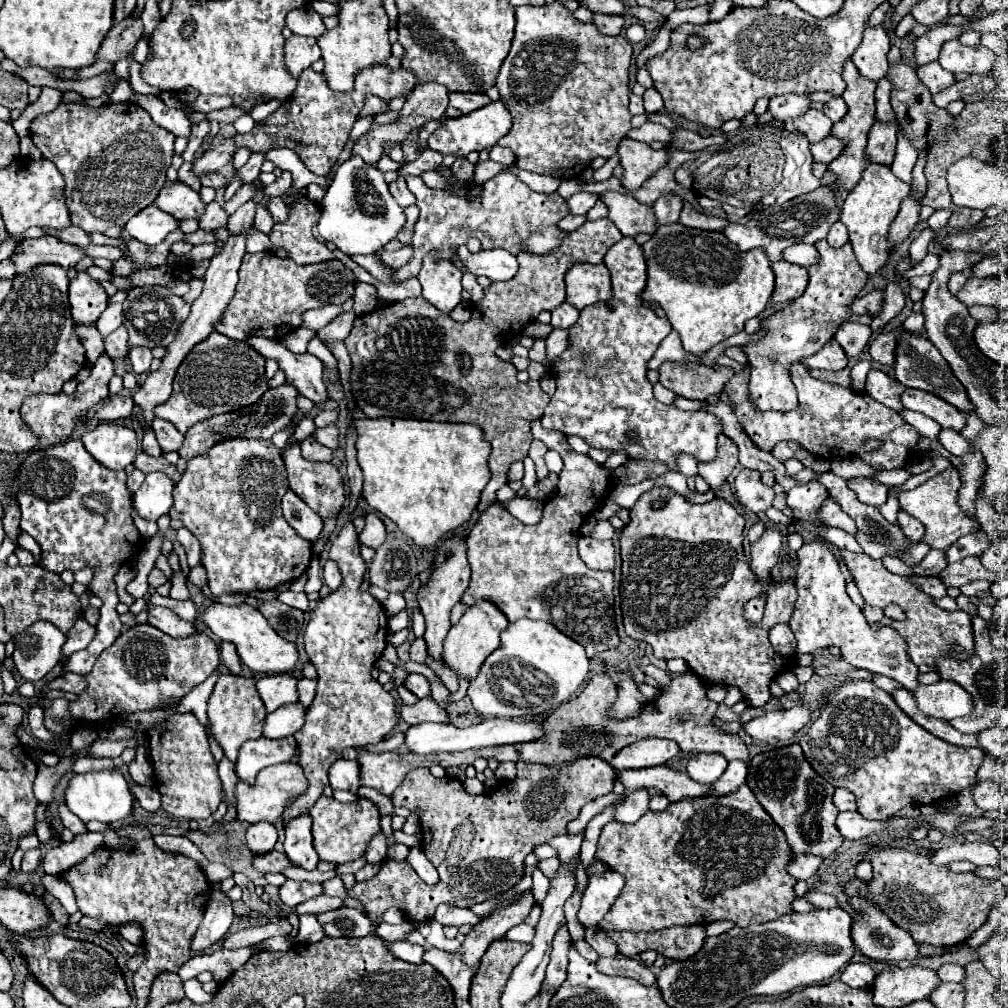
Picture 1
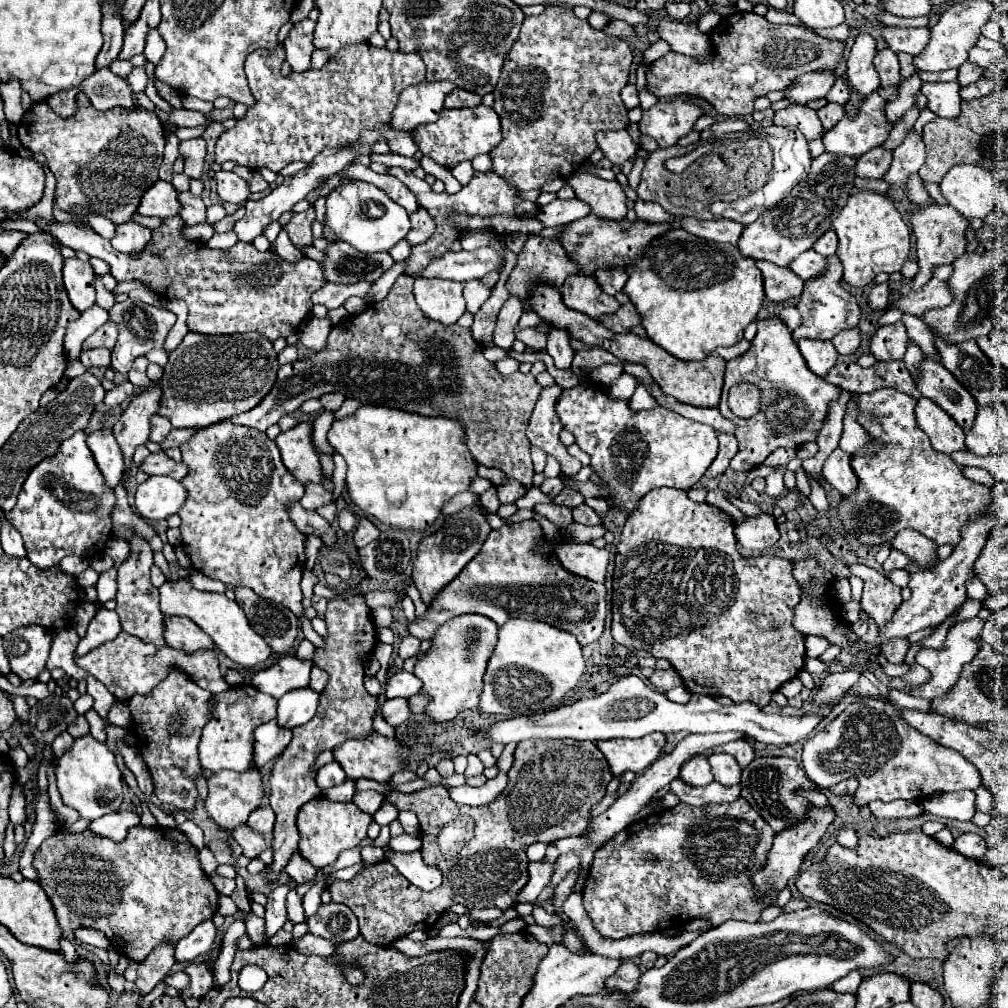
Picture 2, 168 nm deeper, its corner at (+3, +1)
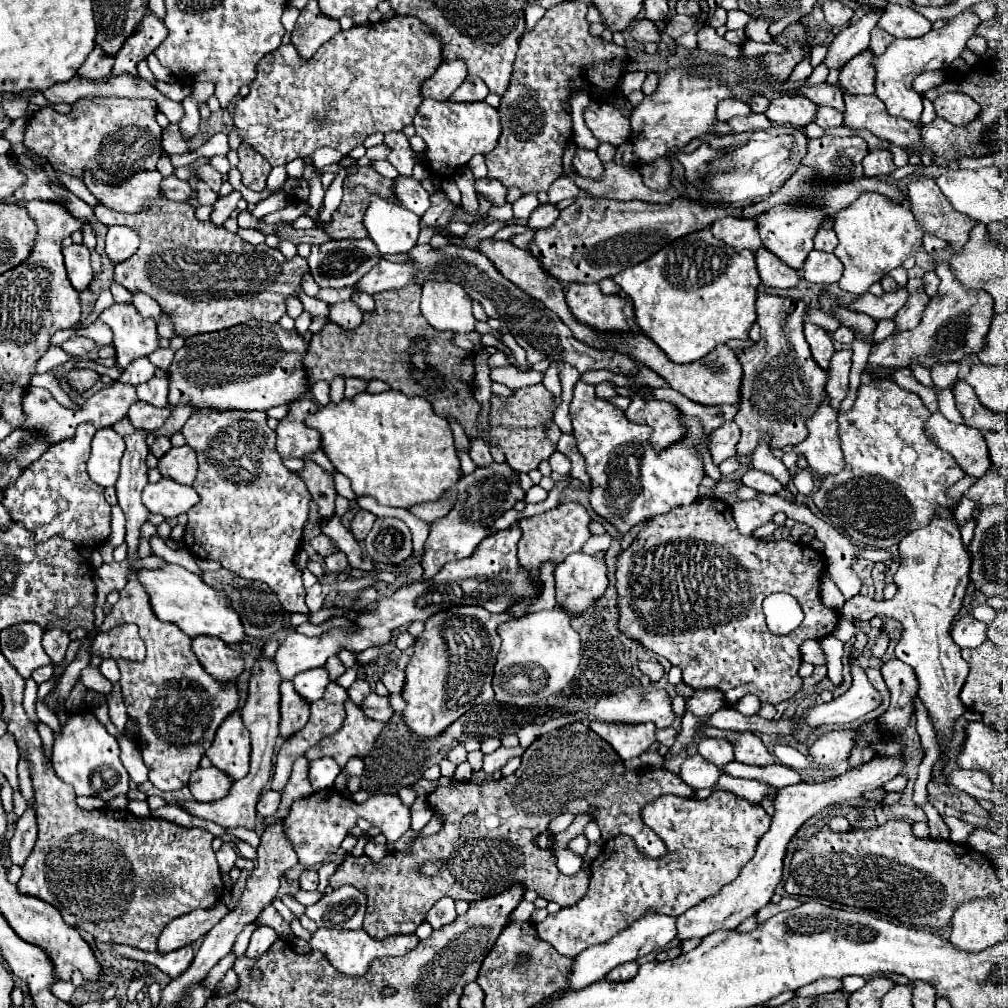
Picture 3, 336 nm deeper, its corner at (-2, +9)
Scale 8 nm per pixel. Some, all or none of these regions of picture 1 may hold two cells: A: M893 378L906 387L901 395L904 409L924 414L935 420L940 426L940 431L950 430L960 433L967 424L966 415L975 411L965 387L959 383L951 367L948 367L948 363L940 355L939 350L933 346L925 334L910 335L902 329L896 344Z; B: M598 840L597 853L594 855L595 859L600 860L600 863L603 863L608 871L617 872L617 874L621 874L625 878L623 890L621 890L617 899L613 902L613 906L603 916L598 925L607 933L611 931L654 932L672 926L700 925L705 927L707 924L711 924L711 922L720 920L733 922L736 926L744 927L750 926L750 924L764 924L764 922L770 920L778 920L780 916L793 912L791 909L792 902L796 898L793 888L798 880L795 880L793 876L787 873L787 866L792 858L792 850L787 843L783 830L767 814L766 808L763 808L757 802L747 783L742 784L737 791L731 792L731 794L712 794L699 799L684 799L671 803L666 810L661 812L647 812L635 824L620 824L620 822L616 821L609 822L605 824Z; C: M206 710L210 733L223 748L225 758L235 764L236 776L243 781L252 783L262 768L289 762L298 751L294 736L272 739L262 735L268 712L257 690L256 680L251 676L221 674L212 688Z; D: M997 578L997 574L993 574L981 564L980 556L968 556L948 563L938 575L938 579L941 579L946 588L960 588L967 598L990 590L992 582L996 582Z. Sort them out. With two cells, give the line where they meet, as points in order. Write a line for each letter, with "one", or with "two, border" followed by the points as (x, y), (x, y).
A: two, border (906, 387), (924, 390), (936, 395), (959, 409), (965, 415)
B: one
C: two, border (261, 736), (248, 739), (239, 748), (235, 764)
D: two, border (991, 583), (987, 579), (979, 579), (971, 581), (960, 588)

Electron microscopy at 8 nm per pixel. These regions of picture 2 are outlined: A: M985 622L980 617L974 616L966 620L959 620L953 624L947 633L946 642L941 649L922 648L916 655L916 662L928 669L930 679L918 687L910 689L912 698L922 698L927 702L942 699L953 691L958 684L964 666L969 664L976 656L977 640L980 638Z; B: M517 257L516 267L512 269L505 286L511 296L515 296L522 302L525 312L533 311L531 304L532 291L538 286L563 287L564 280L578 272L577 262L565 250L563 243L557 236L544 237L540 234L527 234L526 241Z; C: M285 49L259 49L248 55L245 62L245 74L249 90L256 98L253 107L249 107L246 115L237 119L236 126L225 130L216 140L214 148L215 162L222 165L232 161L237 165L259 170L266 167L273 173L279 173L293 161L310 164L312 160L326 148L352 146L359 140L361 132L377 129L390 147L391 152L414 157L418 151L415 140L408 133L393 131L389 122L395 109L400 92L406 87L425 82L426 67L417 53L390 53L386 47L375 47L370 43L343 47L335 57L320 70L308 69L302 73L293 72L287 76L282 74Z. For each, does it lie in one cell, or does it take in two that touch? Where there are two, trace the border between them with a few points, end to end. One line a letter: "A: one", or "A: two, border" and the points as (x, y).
A: one
B: one
C: one

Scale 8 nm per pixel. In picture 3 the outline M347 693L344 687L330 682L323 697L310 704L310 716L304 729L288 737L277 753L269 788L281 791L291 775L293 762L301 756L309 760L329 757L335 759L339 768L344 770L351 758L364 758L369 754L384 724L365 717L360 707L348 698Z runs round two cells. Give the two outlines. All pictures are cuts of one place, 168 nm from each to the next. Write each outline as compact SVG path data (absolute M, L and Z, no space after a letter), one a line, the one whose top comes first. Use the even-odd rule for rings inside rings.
M330 682L327 688L325 688L323 697L316 701L316 703L310 704L310 716L304 729L301 729L299 733L292 737L288 737L279 749L279 753L277 753L269 788L275 791L281 791L291 775L293 762L295 762L297 758L304 756L308 749L317 746L317 743L319 743L321 739L333 735L333 733L341 729L346 717L344 703L348 698L347 693L348 691L346 691L344 687L341 687L336 682Z
M347 698L344 703L345 721L339 731L324 737L305 752L309 760L329 757L335 759L341 770L351 758L364 758L373 749L383 723L365 717L358 705Z

